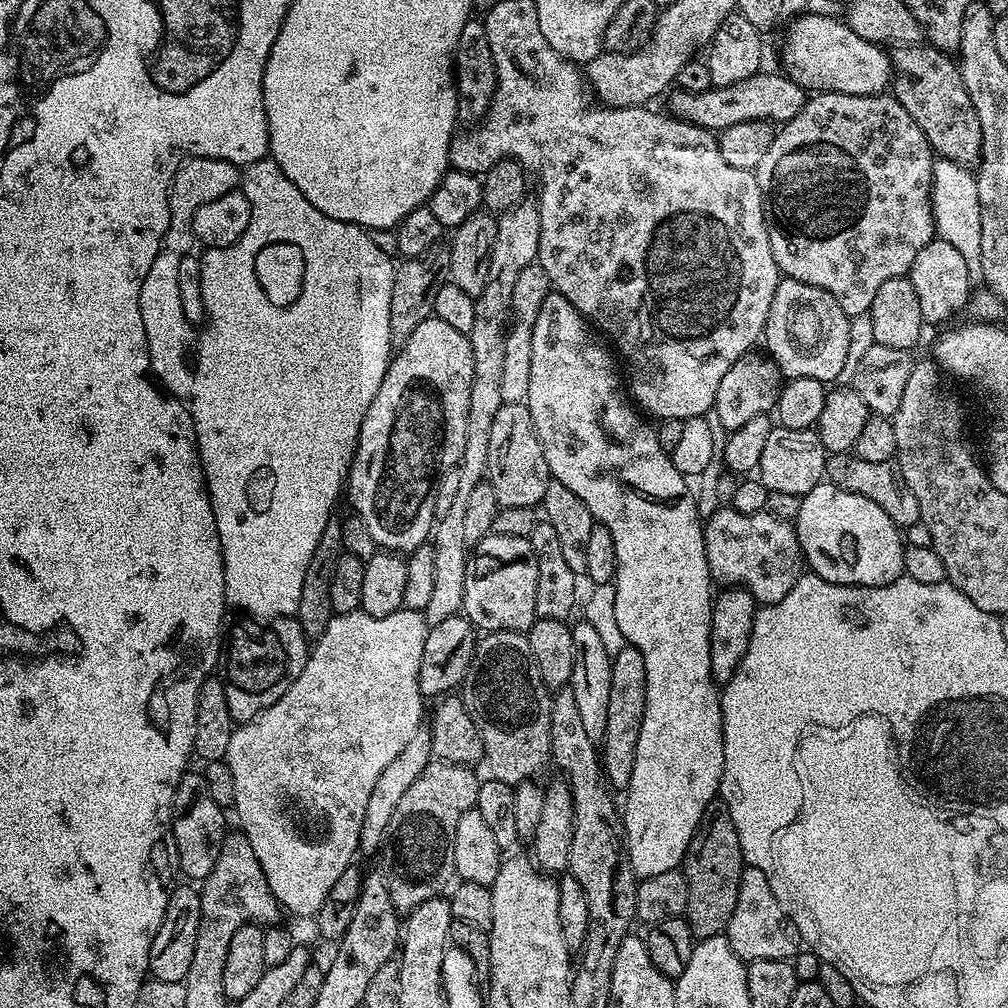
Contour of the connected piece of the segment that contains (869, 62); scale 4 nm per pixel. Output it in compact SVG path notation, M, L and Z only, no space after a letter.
M808 12L798 16L791 24L786 36L786 60L783 71L797 84L809 93L837 92L851 96L876 96L885 91L884 88L893 83L894 70L891 57L879 44L871 44L869 40L858 38L854 30L843 19L835 20L835 15Z

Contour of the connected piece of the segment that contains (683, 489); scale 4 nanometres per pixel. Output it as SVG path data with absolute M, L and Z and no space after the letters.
M553 290L549 292L546 302L542 304L538 318L530 327L532 330L530 394L526 403L530 410L530 418L534 418L534 430L542 442L542 450L546 454L546 466L550 470L553 481L566 486L566 490L571 490L573 494L578 494L578 498L582 498L582 502L586 502L586 510L590 510L593 521L610 530L610 538L614 538L614 554L616 555L614 614L618 617L618 627L622 629L625 641L631 647L638 649L646 662L646 710L642 718L642 734L638 734L634 774L630 774L630 782L626 789L628 801L622 804L622 832L626 837L628 860L637 877L666 874L666 870L677 870L683 865L686 850L694 838L694 830L698 826L706 806L710 806L710 802L717 799L720 779L724 773L724 719L720 709L720 692L716 681L712 679L710 670L710 618L712 617L712 601L714 599L714 581L710 574L710 566L706 562L704 524L699 516L697 497L692 488L688 489L689 481L671 462L666 462L666 454L656 437L656 428L653 425L648 425L649 421L634 407L633 401L626 391L622 372L620 380L620 372L616 369L615 362L612 361L613 353L611 351L608 353L602 345L596 344L597 333L590 327L589 321L585 320L584 315L561 292Z

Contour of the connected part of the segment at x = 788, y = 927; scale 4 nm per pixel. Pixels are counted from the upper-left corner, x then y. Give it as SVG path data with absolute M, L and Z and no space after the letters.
M751 866L745 867L742 874L742 882L738 886L738 902L734 906L726 935L734 954L738 954L745 962L762 958L791 961L802 948L799 930L775 898L766 874Z

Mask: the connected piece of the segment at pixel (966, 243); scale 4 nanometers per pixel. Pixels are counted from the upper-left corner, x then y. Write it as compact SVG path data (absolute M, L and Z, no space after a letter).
M937 159L932 166L931 206L937 237L950 242L950 246L954 246L954 250L958 250L958 254L962 254L972 285L983 285L982 210L978 210L978 186L975 175L963 164Z

